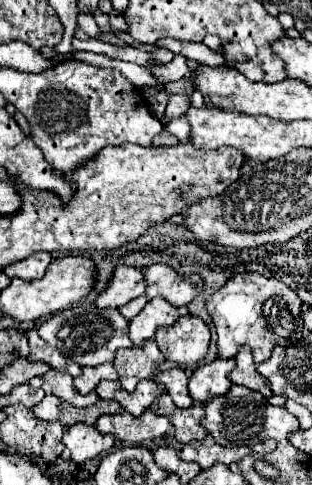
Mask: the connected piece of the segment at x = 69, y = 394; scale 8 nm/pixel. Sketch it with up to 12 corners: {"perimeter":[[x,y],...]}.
{"perimeter":[[49,370],[29,382],[71,406],[83,408],[97,402],[97,394],[79,394],[73,378]]}

